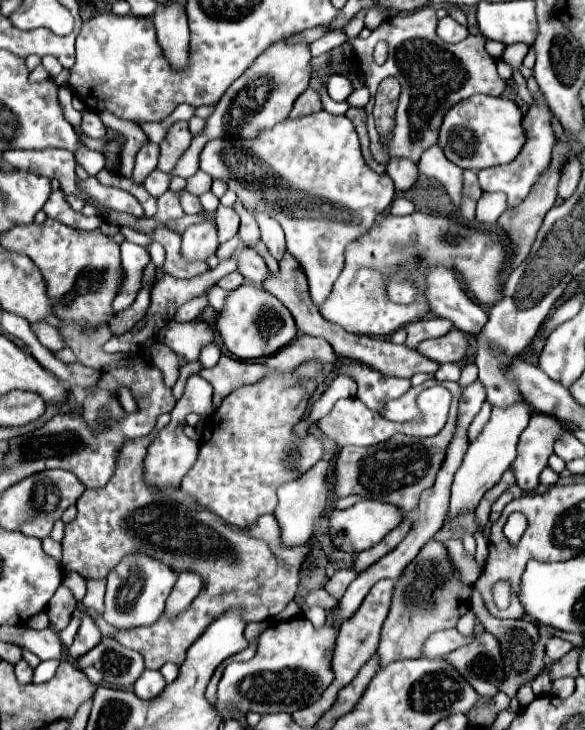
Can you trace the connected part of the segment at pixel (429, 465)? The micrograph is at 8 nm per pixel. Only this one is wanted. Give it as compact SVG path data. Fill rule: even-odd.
M444 382L444 384L452 392L452 406L450 406L446 426L436 436L432 436L432 438L394 436L388 442L372 446L372 448L348 446L338 452L336 470L334 470L334 492L338 498L344 498L348 494L358 494L362 498L396 504L396 508L400 508L404 514L418 506L422 490L432 486L436 472L440 470L444 452L446 452L446 448L452 440L454 428L456 428L456 408L458 408L462 390L460 390L458 382Z

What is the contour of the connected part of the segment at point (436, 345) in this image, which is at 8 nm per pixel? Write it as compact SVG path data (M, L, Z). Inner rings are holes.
M452 328L452 330L450 330L446 336L442 336L442 338L434 338L434 340L424 340L424 342L420 342L416 350L418 350L420 354L428 356L430 360L438 362L438 364L460 362L460 360L466 358L468 334ZM456 354L464 354L464 356L456 356Z

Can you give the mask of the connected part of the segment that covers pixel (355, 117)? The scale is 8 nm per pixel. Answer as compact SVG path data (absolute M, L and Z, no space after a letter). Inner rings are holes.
M352 106L352 108L348 108L346 116L350 118L350 122L354 124L354 128L358 132L358 138L360 138L360 144L362 144L362 154L366 156L368 166L376 166L376 160L370 154L370 140L368 140L368 132L366 132L366 112L364 112L364 108Z

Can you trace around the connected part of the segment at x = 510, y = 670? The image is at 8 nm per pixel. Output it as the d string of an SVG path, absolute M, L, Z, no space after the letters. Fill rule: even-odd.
M476 590L472 594L472 604L474 604L474 612L476 612L478 620L482 622L482 626L500 640L502 658L504 658L504 670L506 670L506 680L500 684L500 690L506 692L508 696L514 696L520 684L532 682L544 670L544 644L540 640L538 626L534 622L528 622L528 618L520 618L520 620L500 620L500 618L490 616L488 610L484 608L482 596Z

